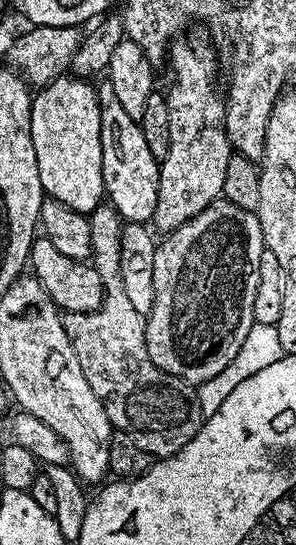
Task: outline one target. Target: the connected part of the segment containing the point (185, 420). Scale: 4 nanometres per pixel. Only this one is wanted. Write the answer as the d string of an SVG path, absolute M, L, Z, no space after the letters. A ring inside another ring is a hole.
M112 205L96 207L88 216L90 223L90 245L92 247L91 264L98 271L99 277L104 279L105 295L101 307L93 312L71 312L64 316L63 322L67 337L75 349L75 357L79 357L79 369L83 369L83 377L87 377L87 385L91 385L91 393L99 397L103 409L107 413L114 428L139 445L151 457L165 459L169 455L179 453L191 437L197 435L201 428L203 416L194 384L184 383L179 377L159 369L155 361L147 353L145 344L146 316L135 313L131 309L131 301L127 301L127 293L123 293L123 281L119 273L119 241L123 220Z

